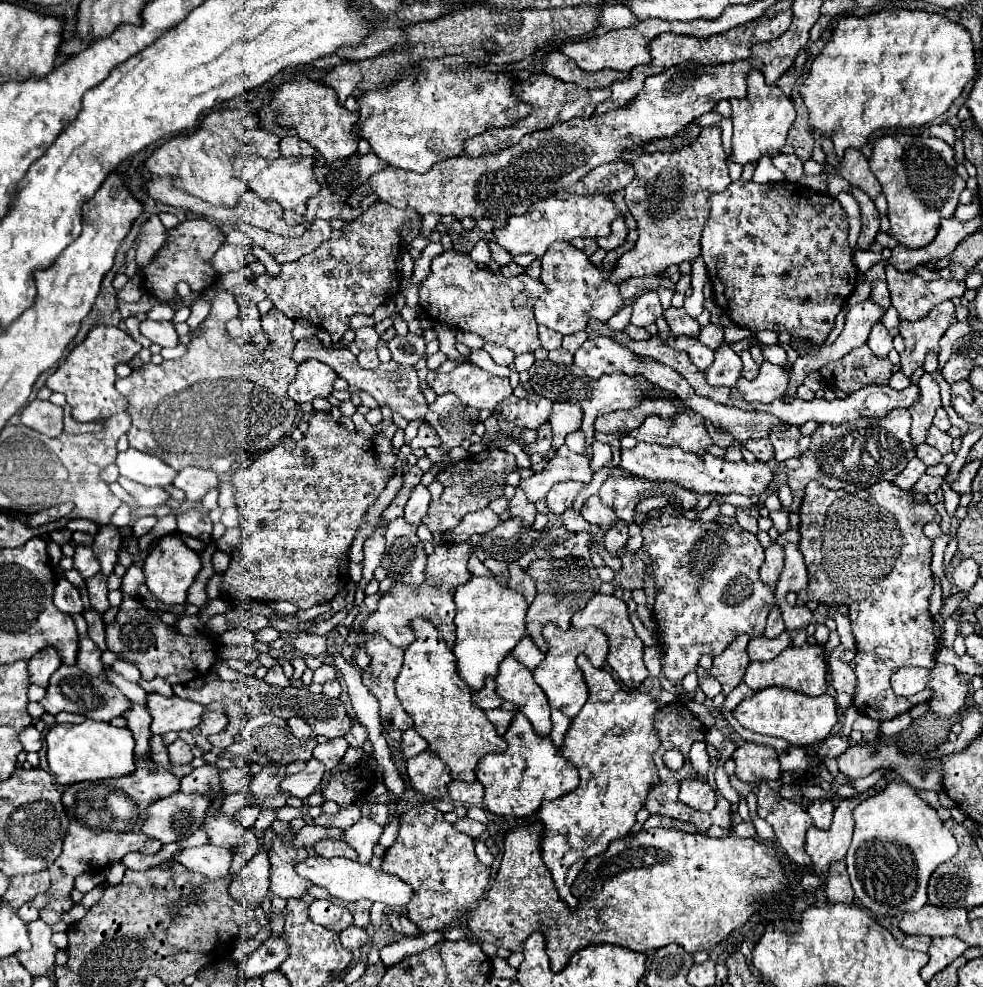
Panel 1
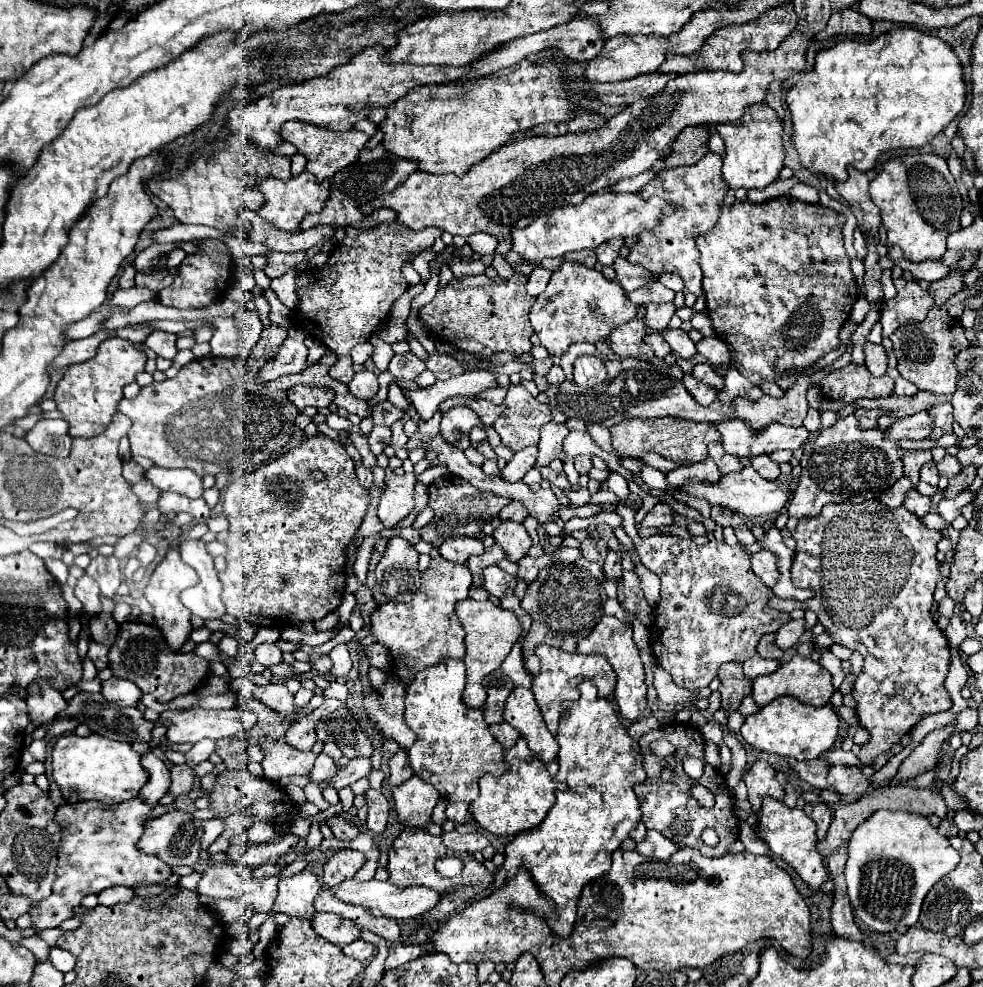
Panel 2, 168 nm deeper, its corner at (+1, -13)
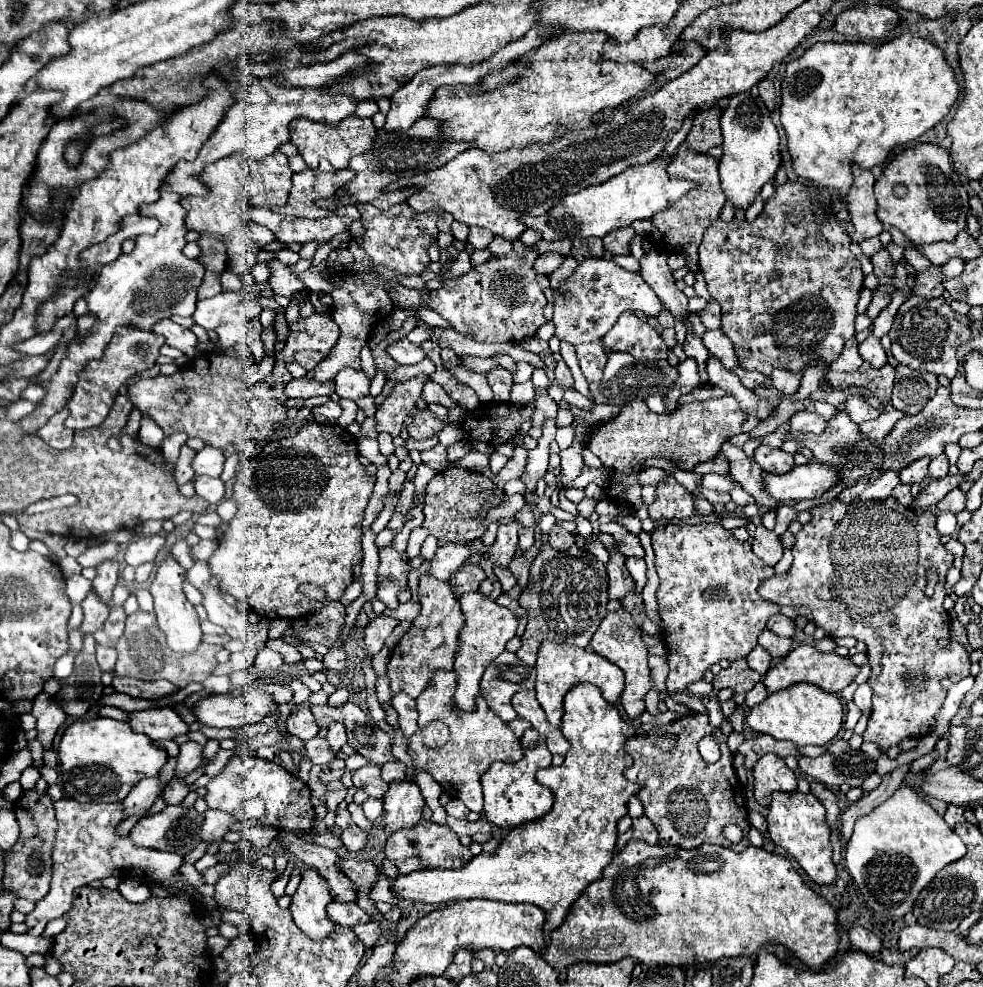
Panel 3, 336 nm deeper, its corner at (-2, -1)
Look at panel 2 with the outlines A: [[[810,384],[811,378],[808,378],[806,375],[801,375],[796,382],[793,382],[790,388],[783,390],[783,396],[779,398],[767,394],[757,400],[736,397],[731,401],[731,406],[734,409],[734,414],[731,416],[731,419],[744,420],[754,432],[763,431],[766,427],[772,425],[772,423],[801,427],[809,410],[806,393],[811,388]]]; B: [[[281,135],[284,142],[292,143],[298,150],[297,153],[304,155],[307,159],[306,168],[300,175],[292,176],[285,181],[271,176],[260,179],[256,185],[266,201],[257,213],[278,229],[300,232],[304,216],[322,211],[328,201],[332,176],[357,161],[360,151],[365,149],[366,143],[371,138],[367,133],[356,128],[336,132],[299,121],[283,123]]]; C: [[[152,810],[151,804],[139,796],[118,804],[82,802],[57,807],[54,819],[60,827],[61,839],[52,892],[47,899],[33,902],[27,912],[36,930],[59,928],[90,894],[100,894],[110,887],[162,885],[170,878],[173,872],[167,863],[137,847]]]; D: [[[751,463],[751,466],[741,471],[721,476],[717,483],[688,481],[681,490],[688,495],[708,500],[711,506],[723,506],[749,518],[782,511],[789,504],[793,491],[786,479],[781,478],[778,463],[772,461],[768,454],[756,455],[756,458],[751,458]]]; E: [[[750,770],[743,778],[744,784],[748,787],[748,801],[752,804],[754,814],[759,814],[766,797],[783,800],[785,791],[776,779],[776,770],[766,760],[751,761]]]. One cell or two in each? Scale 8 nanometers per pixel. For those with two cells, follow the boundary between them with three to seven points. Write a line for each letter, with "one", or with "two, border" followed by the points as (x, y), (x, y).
A: one
B: two, border (305, 170), (318, 181), (329, 180)
C: one
D: two, border (750, 466), (763, 478), (770, 480), (780, 478)
E: one

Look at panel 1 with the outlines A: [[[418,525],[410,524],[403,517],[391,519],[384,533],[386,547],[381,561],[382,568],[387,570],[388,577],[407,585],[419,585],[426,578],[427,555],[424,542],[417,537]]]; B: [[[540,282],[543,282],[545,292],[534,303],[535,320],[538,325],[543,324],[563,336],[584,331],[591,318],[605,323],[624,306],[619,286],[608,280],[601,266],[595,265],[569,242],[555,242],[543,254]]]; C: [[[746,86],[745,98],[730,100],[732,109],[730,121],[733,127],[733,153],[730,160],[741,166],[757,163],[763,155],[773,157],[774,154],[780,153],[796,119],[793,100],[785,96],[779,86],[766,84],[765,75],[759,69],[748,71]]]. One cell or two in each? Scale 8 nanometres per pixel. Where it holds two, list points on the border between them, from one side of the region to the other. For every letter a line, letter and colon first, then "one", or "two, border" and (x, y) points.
A: one
B: one
C: one

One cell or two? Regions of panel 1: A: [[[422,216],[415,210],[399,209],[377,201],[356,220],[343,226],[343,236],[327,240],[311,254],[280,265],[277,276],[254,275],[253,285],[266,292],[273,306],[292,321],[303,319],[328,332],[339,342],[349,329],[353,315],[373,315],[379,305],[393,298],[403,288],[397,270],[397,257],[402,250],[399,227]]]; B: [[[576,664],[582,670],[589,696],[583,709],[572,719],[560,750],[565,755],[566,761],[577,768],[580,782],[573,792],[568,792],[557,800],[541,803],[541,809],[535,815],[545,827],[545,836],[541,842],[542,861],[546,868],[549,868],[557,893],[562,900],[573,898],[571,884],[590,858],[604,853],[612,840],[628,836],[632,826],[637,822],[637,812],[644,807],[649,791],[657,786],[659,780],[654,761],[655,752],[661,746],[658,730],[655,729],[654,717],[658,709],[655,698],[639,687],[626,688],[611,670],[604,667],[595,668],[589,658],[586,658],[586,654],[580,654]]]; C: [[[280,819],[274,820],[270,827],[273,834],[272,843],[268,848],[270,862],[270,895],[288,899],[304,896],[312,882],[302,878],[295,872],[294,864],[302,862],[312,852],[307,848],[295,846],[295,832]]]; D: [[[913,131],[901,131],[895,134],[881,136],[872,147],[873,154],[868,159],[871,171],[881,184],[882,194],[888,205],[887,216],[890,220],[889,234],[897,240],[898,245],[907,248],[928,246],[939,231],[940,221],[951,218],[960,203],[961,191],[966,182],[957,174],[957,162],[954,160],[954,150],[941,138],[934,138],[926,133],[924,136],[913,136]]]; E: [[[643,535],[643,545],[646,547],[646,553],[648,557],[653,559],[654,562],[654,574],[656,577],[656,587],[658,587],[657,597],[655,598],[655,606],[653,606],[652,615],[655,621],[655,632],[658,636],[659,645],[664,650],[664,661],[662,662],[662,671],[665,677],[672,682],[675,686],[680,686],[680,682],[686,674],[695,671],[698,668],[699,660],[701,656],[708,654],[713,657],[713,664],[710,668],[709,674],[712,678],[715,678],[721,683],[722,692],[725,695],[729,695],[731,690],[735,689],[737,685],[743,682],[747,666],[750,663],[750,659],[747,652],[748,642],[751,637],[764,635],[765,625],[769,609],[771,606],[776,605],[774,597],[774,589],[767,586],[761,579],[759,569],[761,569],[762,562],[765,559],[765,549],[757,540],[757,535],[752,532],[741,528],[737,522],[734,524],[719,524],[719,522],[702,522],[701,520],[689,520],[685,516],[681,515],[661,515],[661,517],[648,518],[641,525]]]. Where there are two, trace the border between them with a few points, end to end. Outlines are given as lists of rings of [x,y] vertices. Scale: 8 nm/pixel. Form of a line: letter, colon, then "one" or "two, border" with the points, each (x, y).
A: one
B: one
C: one
D: one
E: two, border (752, 636), (748, 633), (740, 633), (720, 653), (713, 657)

